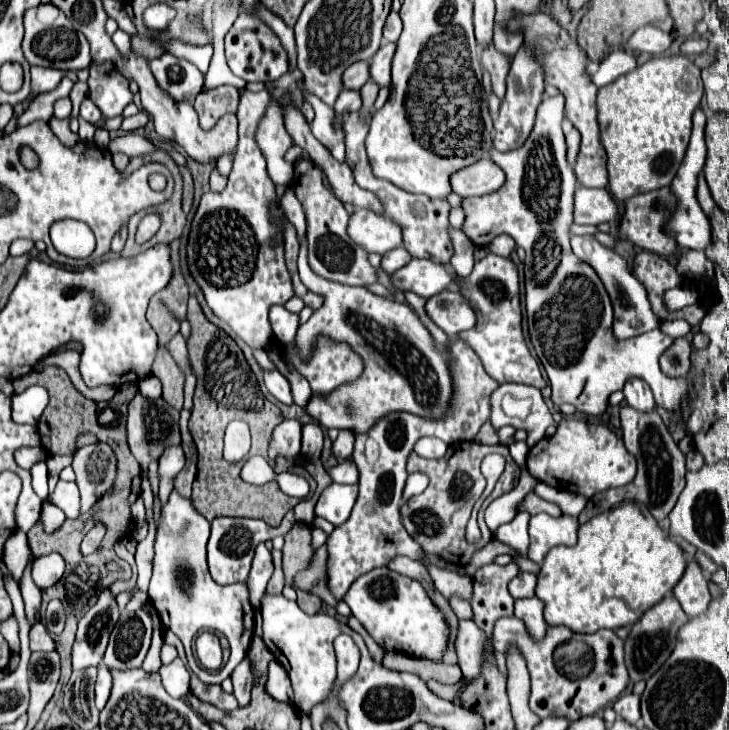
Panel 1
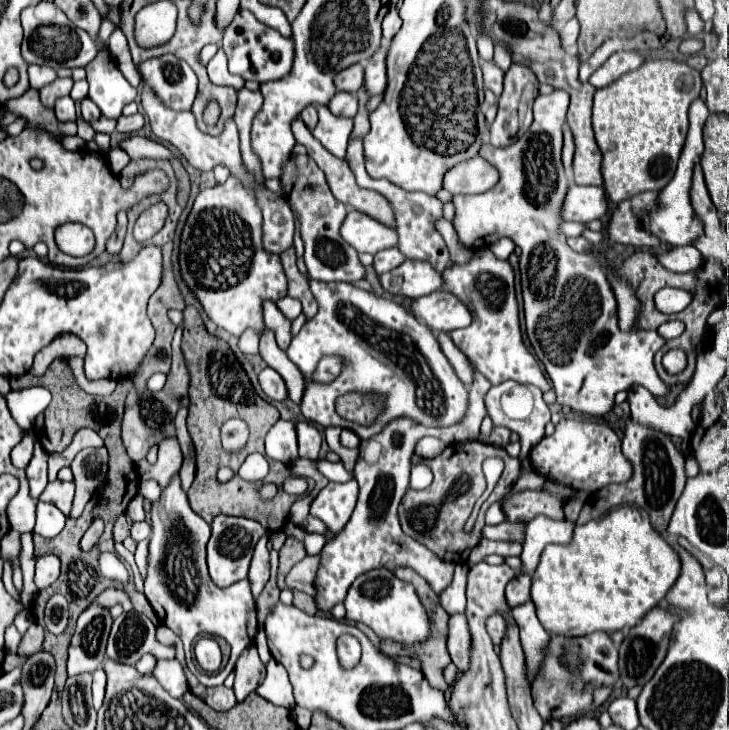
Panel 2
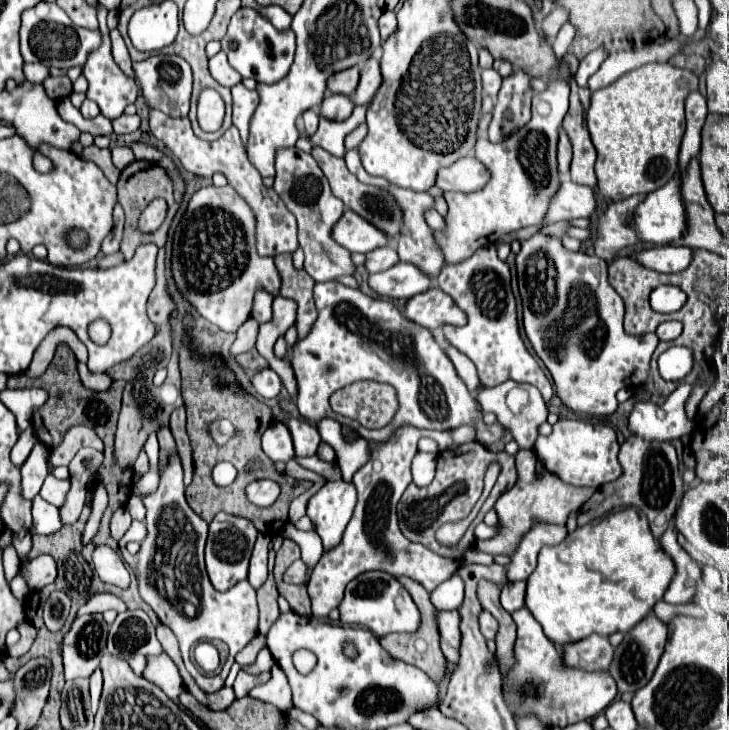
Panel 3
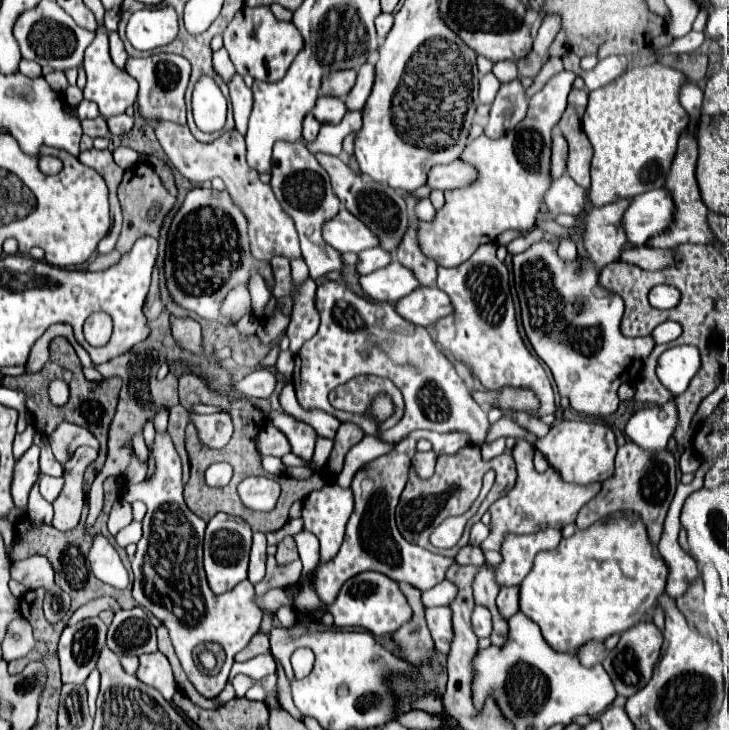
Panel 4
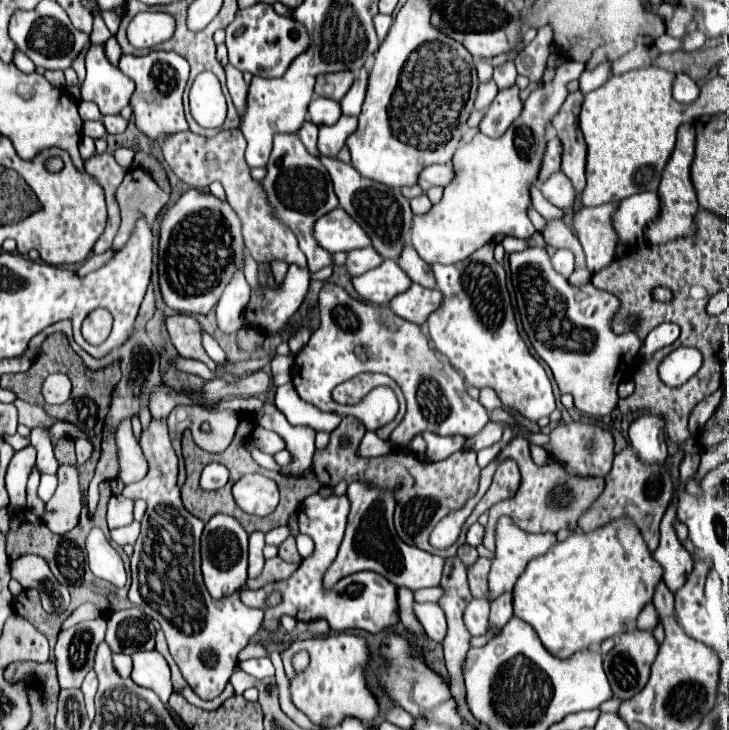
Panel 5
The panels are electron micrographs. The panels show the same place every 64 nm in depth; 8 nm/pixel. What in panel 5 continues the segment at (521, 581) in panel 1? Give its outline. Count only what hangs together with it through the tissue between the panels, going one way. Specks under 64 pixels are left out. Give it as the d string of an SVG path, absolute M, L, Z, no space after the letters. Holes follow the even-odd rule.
M504 594L496 602L492 602L490 620L488 620L488 634L492 630L504 628L504 624L508 624L510 618L512 618L512 596L510 594Z

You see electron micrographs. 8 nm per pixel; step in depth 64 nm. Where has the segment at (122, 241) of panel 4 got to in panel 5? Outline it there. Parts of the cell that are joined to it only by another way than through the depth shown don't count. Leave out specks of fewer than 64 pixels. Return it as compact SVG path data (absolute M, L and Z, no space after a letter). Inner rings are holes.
M130 168L116 190L116 200L122 214L120 230L114 238L114 248L122 248L128 242L128 236L134 228L138 214L144 214L148 224L168 202L168 194L158 188L158 184L142 168ZM110 250L110 252L104 252L104 254L100 254L100 256L96 256L96 254L88 256L88 258L84 260L84 264L78 268L77 274L80 277L83 277L94 270L98 270L102 264L106 264L106 262L112 258L112 254L114 254L114 250Z

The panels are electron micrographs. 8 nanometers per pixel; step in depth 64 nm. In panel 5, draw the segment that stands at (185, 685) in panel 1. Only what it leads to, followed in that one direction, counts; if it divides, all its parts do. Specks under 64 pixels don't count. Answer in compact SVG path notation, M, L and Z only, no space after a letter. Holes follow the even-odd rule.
M158 650L136 652L131 655L133 670L131 679L142 688L154 690L166 704L172 694L170 668Z

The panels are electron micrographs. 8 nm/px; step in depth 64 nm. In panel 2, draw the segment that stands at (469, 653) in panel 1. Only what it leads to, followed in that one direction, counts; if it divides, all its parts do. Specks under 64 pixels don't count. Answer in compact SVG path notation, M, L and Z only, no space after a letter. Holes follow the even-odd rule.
M452 614L448 620L448 654L458 670L468 668L468 624L464 614Z

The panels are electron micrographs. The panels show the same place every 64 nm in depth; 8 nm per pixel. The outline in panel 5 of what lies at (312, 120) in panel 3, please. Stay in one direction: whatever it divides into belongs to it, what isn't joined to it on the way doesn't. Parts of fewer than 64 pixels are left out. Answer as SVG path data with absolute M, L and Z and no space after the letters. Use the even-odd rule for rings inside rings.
M304 122L304 124L302 124L302 128L298 130L298 136L300 136L302 144L306 146L306 150L308 150L308 152L310 152L312 156L320 158L320 152L318 152L318 148L316 148L316 138L318 138L318 126L314 126L314 124L308 124L308 122Z

